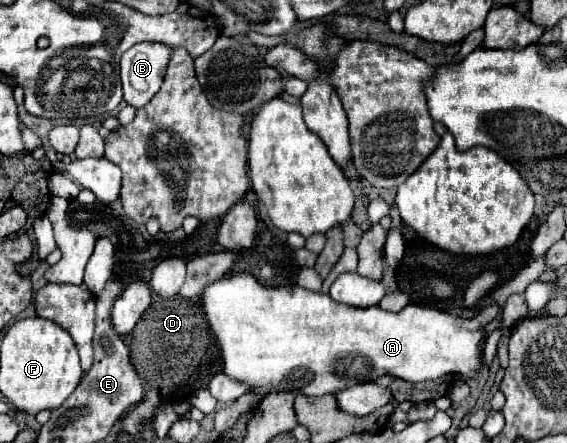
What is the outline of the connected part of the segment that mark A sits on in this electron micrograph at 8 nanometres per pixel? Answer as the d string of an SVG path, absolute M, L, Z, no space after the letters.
M251 273L209 281L203 287L201 301L223 357L223 373L245 383L247 391L259 395L259 399L271 391L291 391L297 395L297 385L301 395L321 397L349 389L357 383L375 381L381 375L393 375L411 383L435 381L447 373L475 377L481 367L479 341L485 339L481 329L495 319L500 310L497 303L489 303L477 317L459 319L447 311L421 307L417 303L409 303L399 313L385 311L379 305L357 309L333 301L327 293L315 293L299 285L265 287Z

